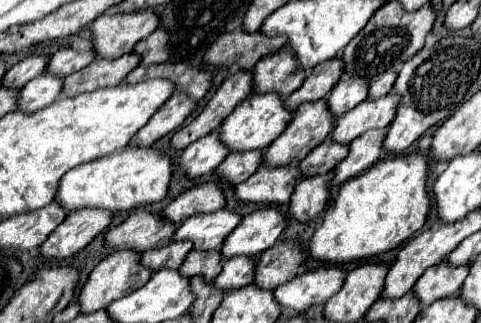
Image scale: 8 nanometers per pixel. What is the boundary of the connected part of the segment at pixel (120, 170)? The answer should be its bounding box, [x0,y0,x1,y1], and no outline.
[55,145,173,213]

